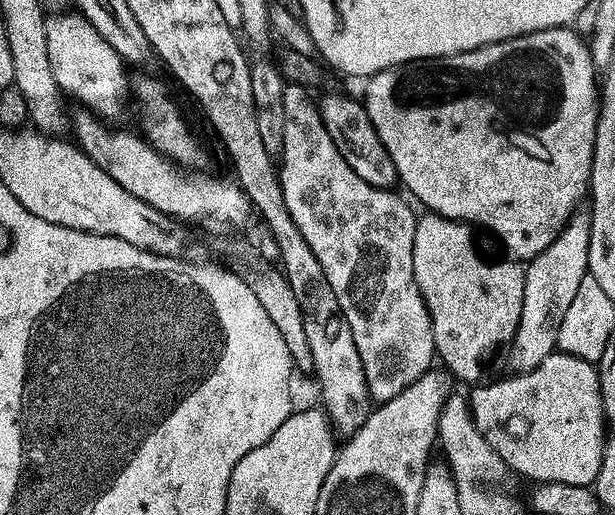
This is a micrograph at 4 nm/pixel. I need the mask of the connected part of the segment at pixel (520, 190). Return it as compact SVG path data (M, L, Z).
M552 26L546 30L520 34L502 42L492 42L467 52L449 54L445 58L426 58L423 62L407 62L403 66L392 66L389 70L373 74L364 86L365 111L367 116L371 116L371 124L375 124L375 132L379 132L379 140L383 140L387 153L395 164L400 185L402 187L405 185L425 205L426 211L490 230L513 253L510 255L514 259L531 260L539 256L539 252L543 252L543 248L550 246L570 218L578 213L580 206L577 205L581 201L583 203L586 201L597 128L599 67L593 63L586 39L580 38L573 28Z

